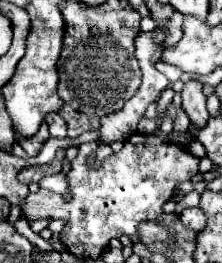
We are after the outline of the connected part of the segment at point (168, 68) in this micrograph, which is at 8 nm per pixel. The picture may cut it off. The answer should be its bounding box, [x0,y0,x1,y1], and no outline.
[154,59,186,83]

